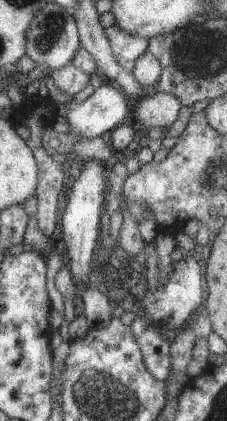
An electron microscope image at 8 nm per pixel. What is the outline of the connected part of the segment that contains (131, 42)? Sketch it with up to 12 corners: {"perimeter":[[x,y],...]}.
{"perimeter":[[105,28],[115,63],[128,72],[147,52],[146,38]]}

